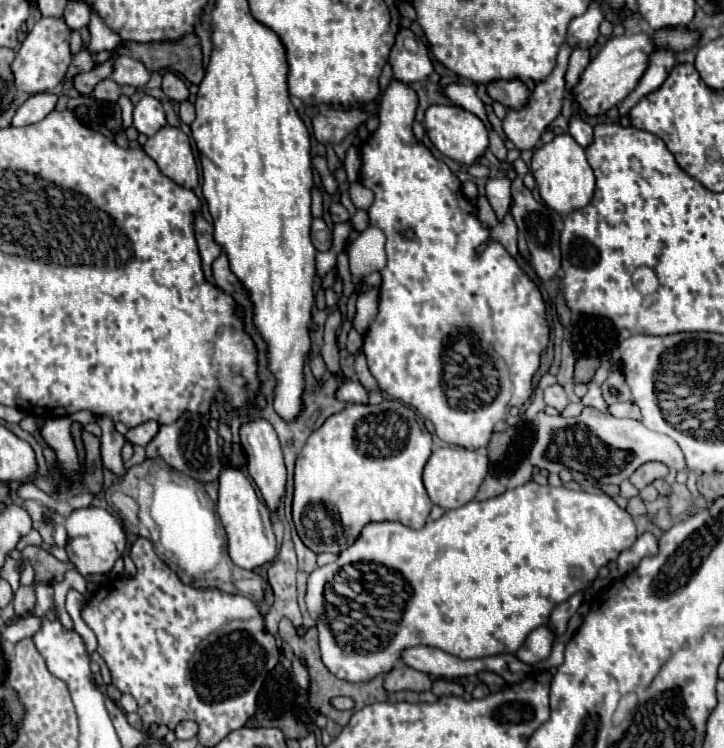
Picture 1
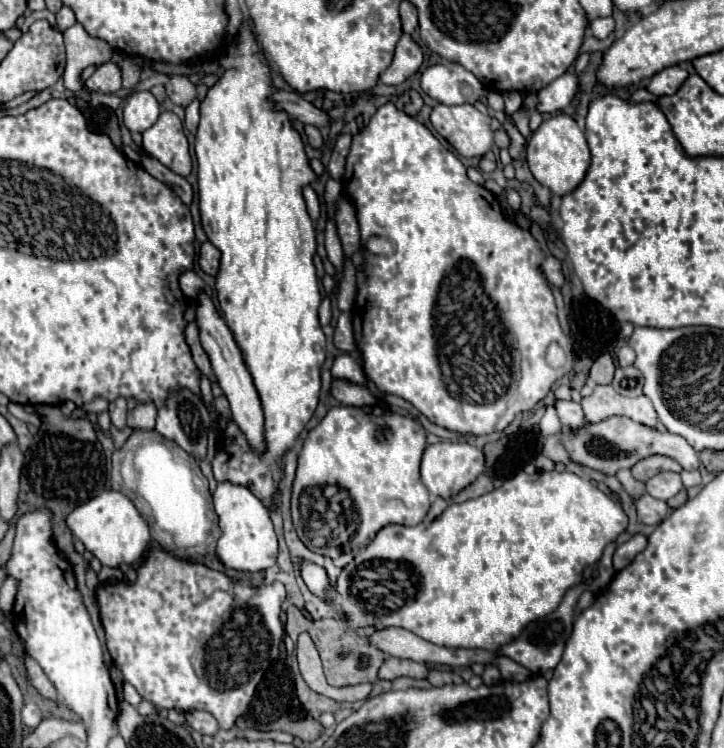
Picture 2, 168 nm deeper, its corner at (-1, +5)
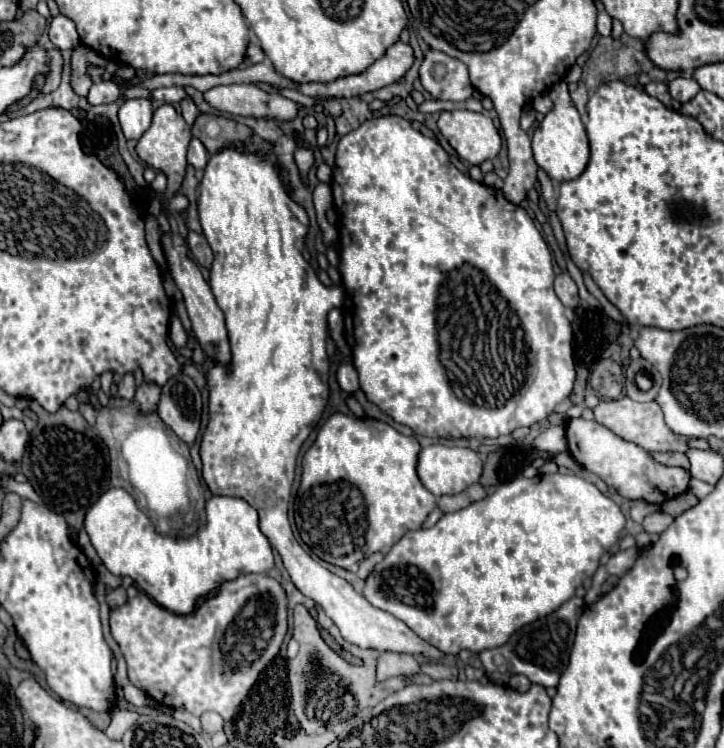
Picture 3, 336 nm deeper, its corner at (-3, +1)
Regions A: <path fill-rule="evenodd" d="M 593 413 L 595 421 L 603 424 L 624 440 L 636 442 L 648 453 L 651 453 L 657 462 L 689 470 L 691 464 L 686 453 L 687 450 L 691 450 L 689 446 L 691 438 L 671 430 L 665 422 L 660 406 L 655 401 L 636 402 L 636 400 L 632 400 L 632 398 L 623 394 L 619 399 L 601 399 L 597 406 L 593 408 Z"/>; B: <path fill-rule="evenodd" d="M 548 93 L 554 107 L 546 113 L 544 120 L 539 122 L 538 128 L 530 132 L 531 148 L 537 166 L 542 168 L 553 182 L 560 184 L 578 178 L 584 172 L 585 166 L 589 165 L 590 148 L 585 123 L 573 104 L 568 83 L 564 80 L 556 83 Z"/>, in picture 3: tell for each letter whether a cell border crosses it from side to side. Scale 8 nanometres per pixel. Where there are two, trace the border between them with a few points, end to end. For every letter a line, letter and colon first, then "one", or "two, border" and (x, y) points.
A: two, border (651, 453), (660, 450), (685, 453)
B: one

